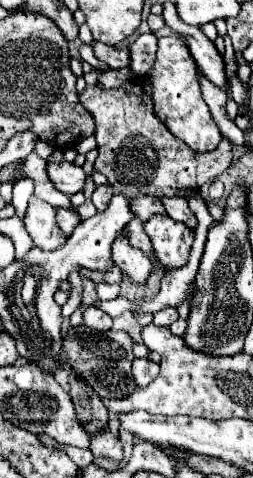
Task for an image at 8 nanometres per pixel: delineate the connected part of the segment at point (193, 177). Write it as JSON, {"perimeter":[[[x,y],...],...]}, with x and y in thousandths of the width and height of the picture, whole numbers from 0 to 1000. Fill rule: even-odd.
{"perimeter":[[[538,159],[474,184],[419,188],[387,176],[340,180],[316,197],[316,213],[379,255],[387,331],[372,356],[403,360],[451,397],[506,414],[545,410],[688,410],[704,393],[775,397],[814,381],[838,381],[917,343],[917,305],[885,289],[838,318],[759,318],[719,293],[696,293],[601,230],[601,180],[577,159]]]}

